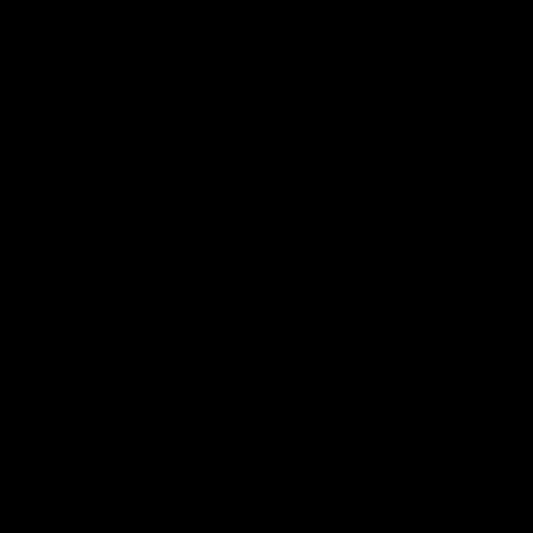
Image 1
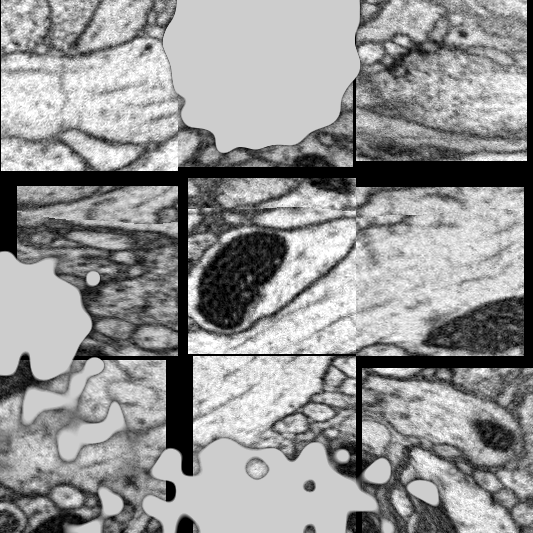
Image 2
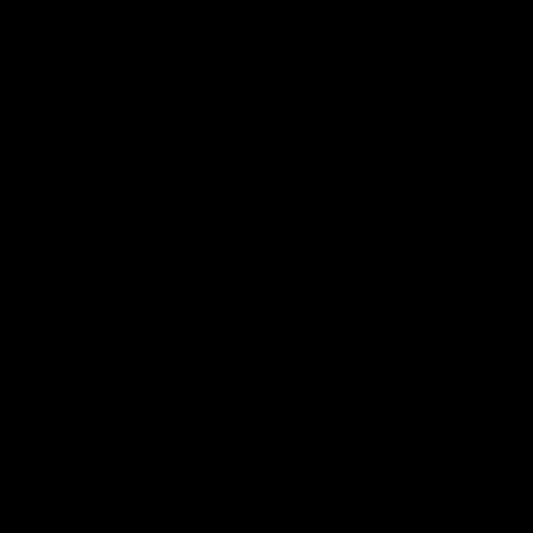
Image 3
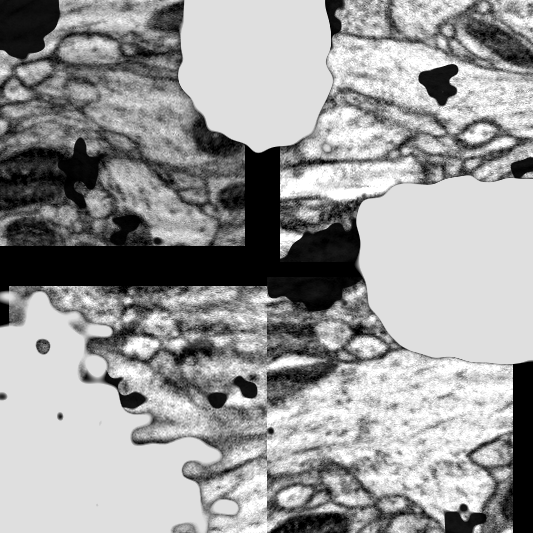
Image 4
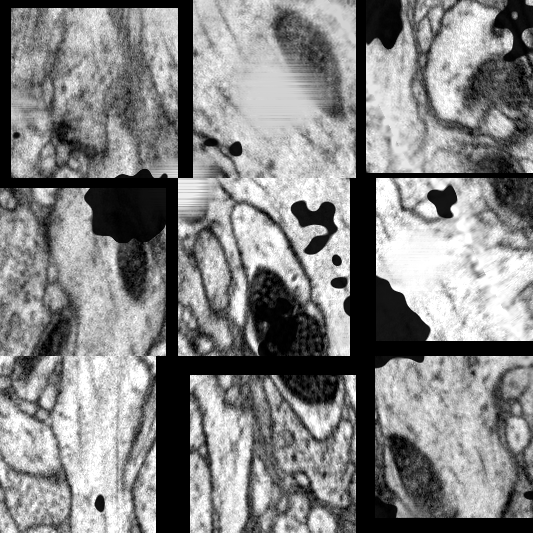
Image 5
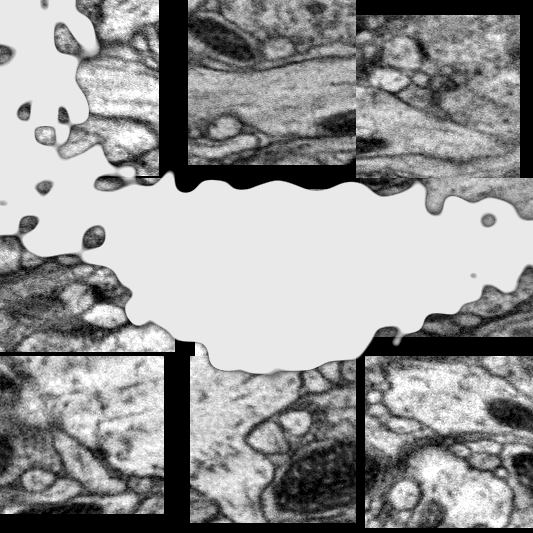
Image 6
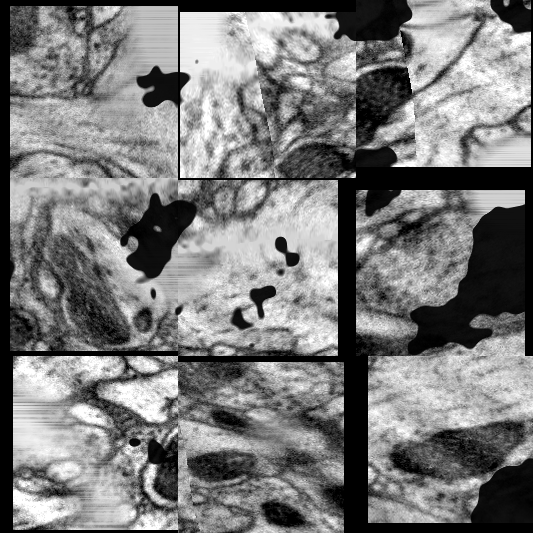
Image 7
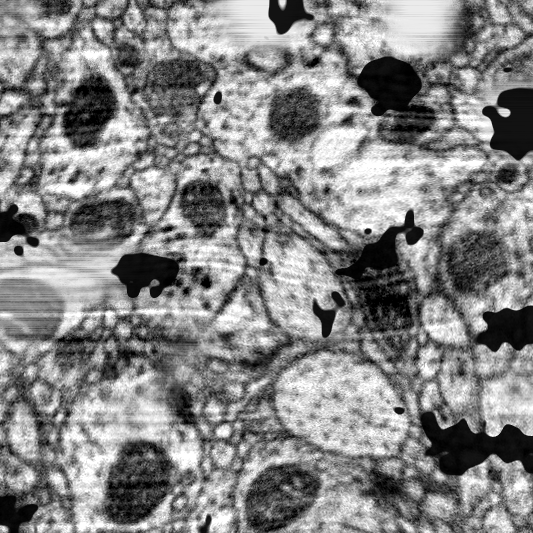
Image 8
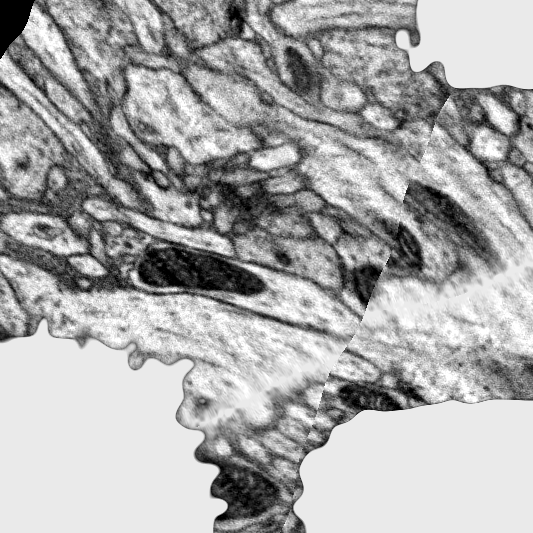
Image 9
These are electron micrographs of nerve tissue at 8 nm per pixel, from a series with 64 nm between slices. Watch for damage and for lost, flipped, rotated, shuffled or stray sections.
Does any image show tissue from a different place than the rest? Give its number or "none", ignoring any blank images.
8

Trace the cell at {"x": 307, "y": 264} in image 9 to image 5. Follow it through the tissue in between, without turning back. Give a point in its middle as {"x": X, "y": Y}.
{"x": 216, "y": 269}

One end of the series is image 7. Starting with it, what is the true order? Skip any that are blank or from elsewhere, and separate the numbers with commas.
7, 2, 5, 4, 6, 9

